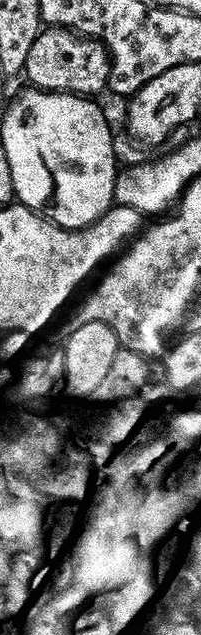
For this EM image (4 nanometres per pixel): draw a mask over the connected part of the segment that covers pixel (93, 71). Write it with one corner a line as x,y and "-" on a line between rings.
44,26
29,48
22,74
32,88
41,91
69,91
73,95
95,97
98,91
107,91
111,57
97,39
67,30
65,27

